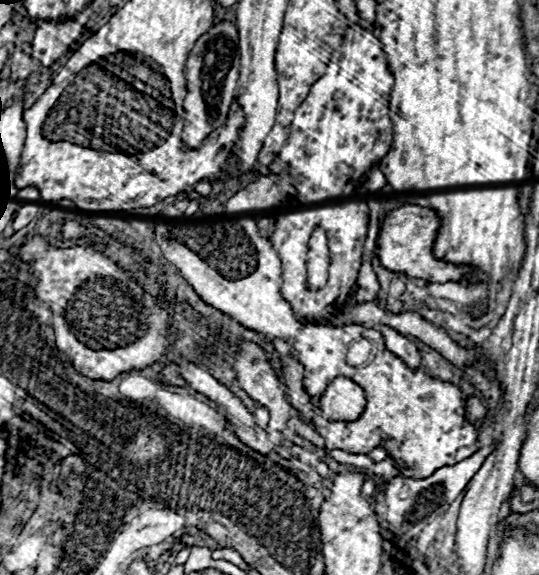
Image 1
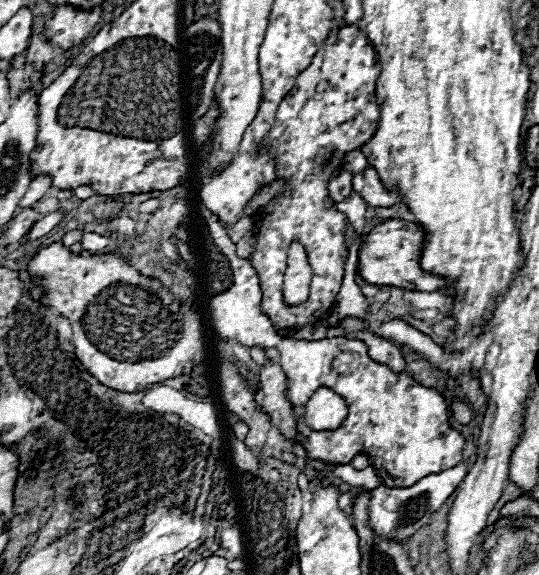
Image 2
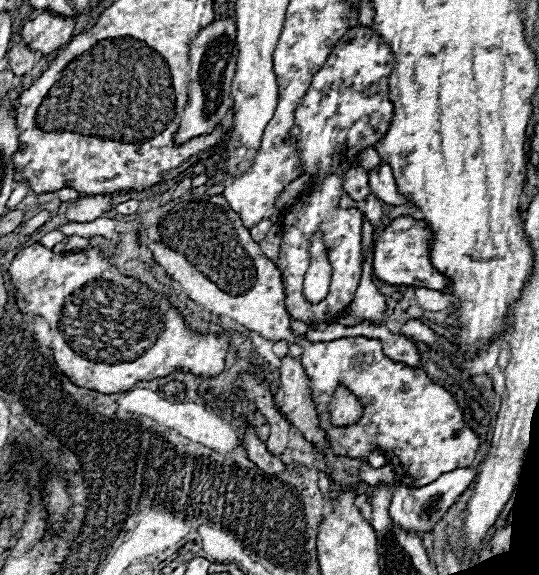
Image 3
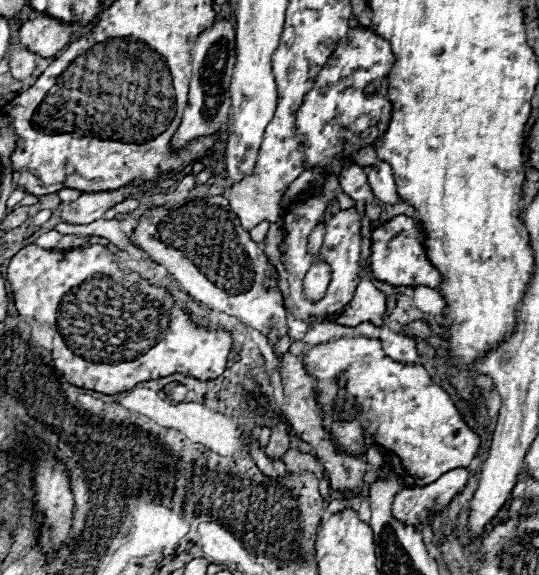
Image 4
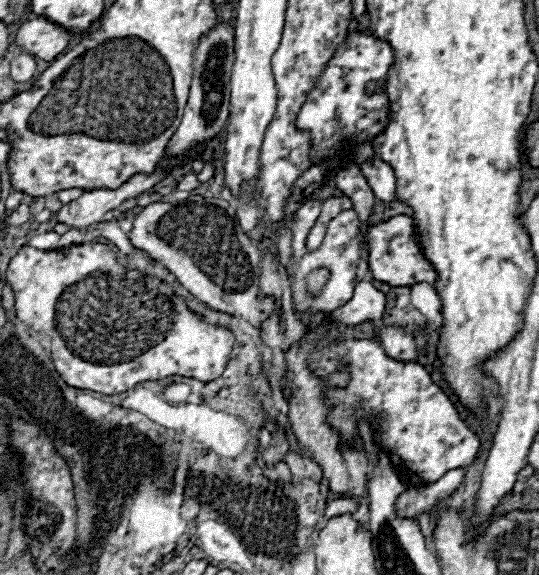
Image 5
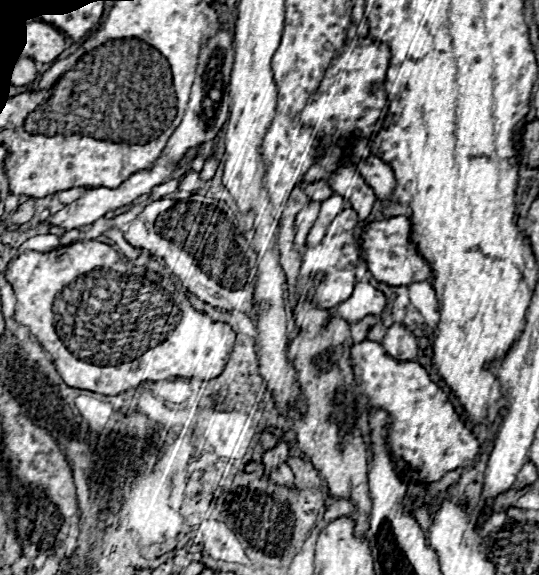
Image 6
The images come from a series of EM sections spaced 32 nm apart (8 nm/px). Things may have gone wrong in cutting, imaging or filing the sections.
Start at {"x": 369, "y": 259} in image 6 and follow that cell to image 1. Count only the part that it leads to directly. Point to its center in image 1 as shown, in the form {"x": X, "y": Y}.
{"x": 405, "y": 242}

